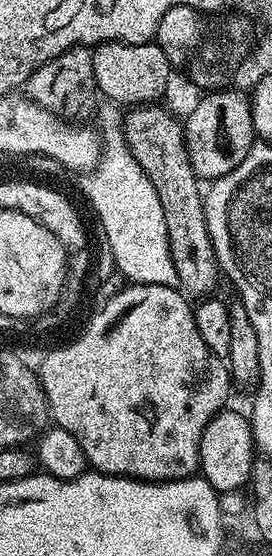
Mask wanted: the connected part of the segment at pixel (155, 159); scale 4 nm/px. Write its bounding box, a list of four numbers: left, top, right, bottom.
[123,107,223,299]

